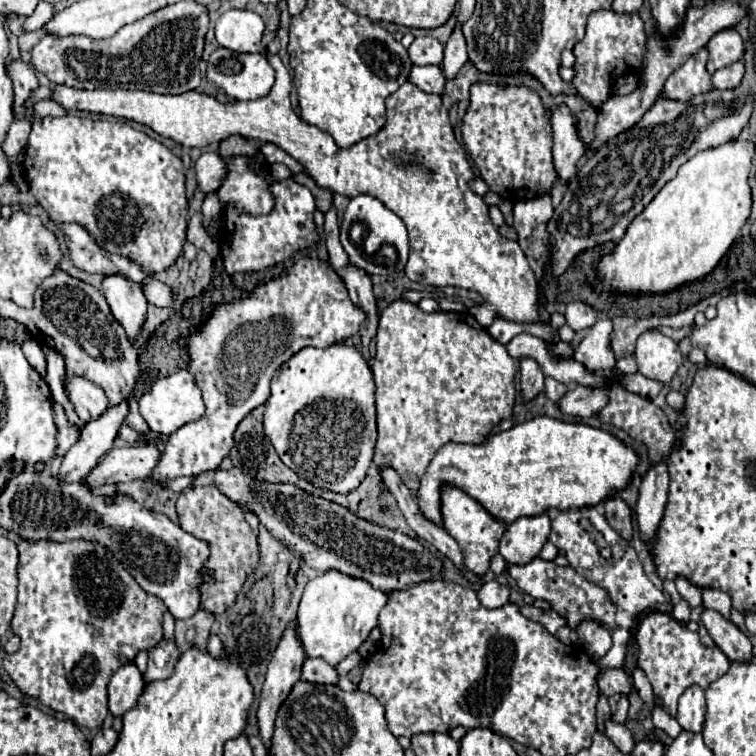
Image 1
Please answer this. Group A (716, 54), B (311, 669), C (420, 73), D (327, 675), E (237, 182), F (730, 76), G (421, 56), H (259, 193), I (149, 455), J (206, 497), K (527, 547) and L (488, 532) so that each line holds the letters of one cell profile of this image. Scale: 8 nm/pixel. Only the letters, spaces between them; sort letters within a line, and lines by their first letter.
A
B D
C
E H
F
G
I
J
K
L

